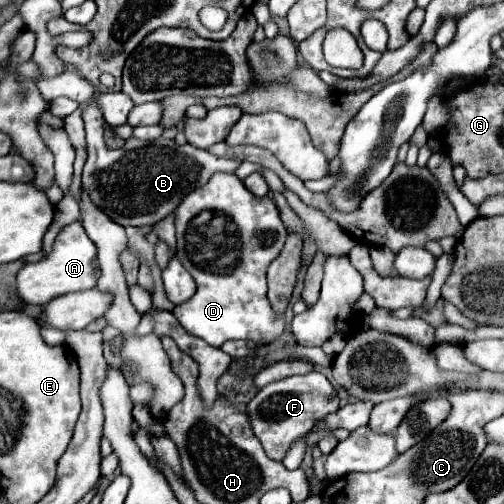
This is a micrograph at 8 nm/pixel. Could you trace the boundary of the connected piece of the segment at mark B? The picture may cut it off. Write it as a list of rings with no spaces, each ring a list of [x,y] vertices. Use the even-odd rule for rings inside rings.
[[[88,105],[88,107],[86,107],[86,109],[84,109],[84,113],[82,113],[82,119],[84,119],[84,131],[86,131],[86,143],[88,143],[88,161],[86,161],[86,165],[84,165],[84,173],[82,173],[82,187],[84,187],[84,189],[86,189],[86,191],[88,191],[88,195],[90,195],[90,199],[92,199],[92,203],[94,203],[94,205],[98,205],[98,207],[100,207],[100,209],[102,209],[102,211],[104,211],[104,213],[106,213],[106,215],[108,215],[108,217],[110,217],[110,219],[112,219],[112,221],[116,221],[116,223],[118,223],[118,225],[122,225],[122,227],[126,227],[126,225],[136,225],[136,227],[140,227],[140,225],[154,225],[154,223],[158,223],[158,221],[162,221],[162,219],[164,219],[164,217],[166,217],[166,215],[170,215],[170,213],[172,213],[172,211],[174,211],[174,209],[176,209],[176,207],[178,207],[178,203],[180,203],[180,201],[182,201],[182,197],[186,197],[186,193],[190,193],[190,191],[194,191],[194,189],[196,189],[196,187],[198,187],[198,185],[204,185],[204,183],[206,183],[206,181],[208,181],[208,179],[210,179],[210,175],[212,175],[212,173],[216,173],[216,171],[230,171],[230,173],[234,173],[234,171],[236,171],[236,169],[238,169],[238,167],[240,167],[240,163],[242,163],[242,161],[238,161],[238,159],[224,159],[224,157],[216,157],[216,155],[212,155],[212,153],[210,153],[210,151],[202,151],[202,149],[194,149],[194,147],[192,147],[192,145],[176,145],[176,143],[174,143],[174,141],[172,141],[172,139],[164,139],[164,137],[158,137],[158,139],[154,139],[154,141],[152,141],[152,143],[150,143],[150,141],[142,141],[142,139],[130,139],[130,141],[126,141],[126,145],[124,145],[124,147],[122,147],[122,149],[108,149],[108,147],[106,147],[106,145],[104,145],[104,137],[102,137],[102,133],[104,133],[104,129],[102,129],[102,125],[104,125],[104,123],[102,123],[102,113],[98,113],[98,107],[96,107],[96,105]],[[136,195],[138,195],[138,197],[140,197],[140,207],[138,207],[138,209],[140,209],[140,211],[138,211],[138,213],[136,213],[136,205],[134,205],[134,203],[132,203],[132,207],[128,207],[128,209],[122,209],[122,211],[120,211],[120,209],[116,209],[116,207],[114,207],[114,205],[116,205],[116,203],[120,203],[120,205],[122,205],[122,203],[124,203],[124,201],[128,201],[128,199],[134,199],[134,197],[136,197]]]

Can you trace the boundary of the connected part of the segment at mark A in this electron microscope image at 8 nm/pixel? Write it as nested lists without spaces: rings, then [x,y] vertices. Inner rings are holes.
[[[74,221],[58,233],[50,255],[46,255],[38,263],[26,263],[18,271],[16,289],[18,289],[18,295],[24,305],[42,305],[64,293],[92,289],[96,285],[96,281],[98,281],[98,261],[96,261],[94,243],[86,237],[82,223]]]

